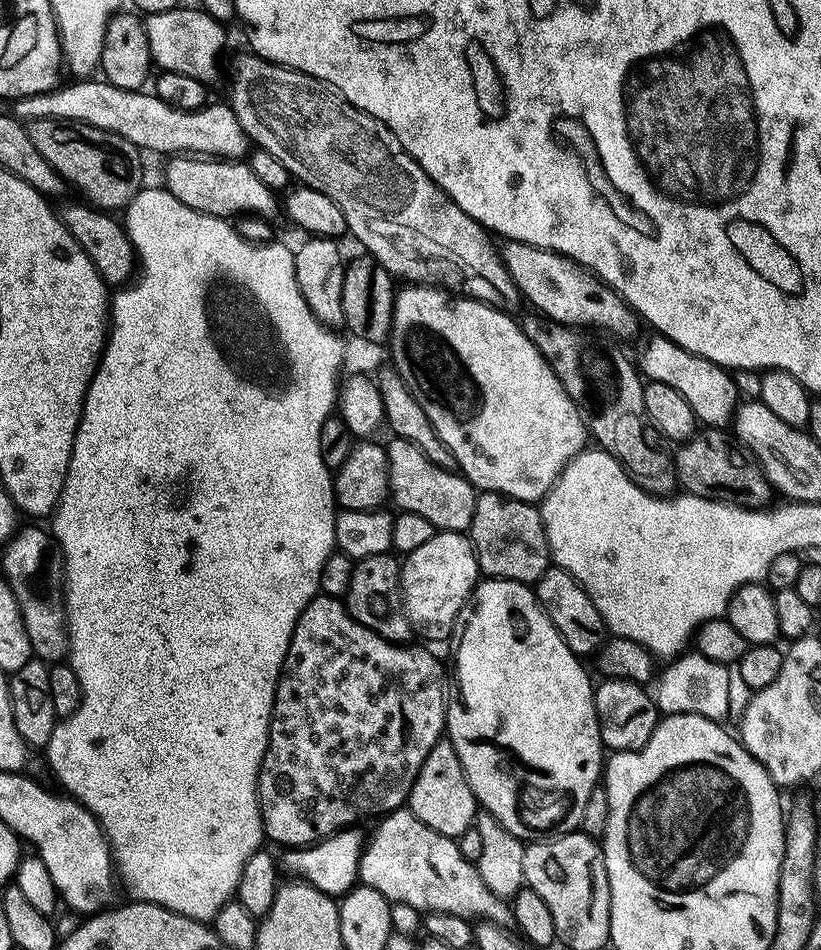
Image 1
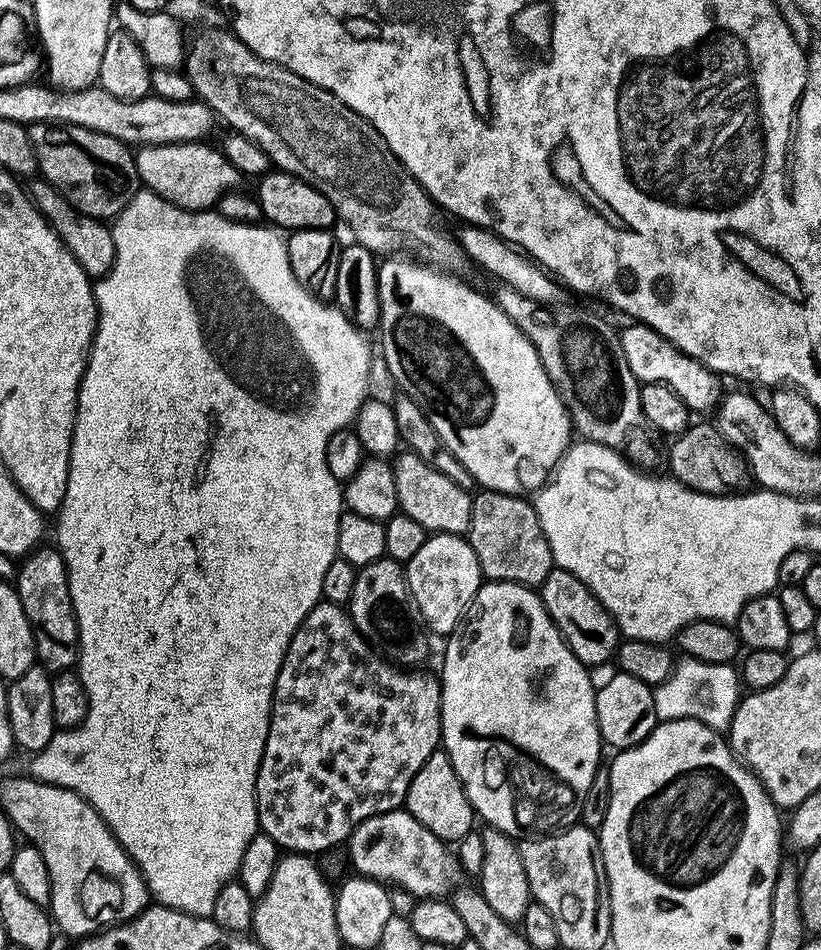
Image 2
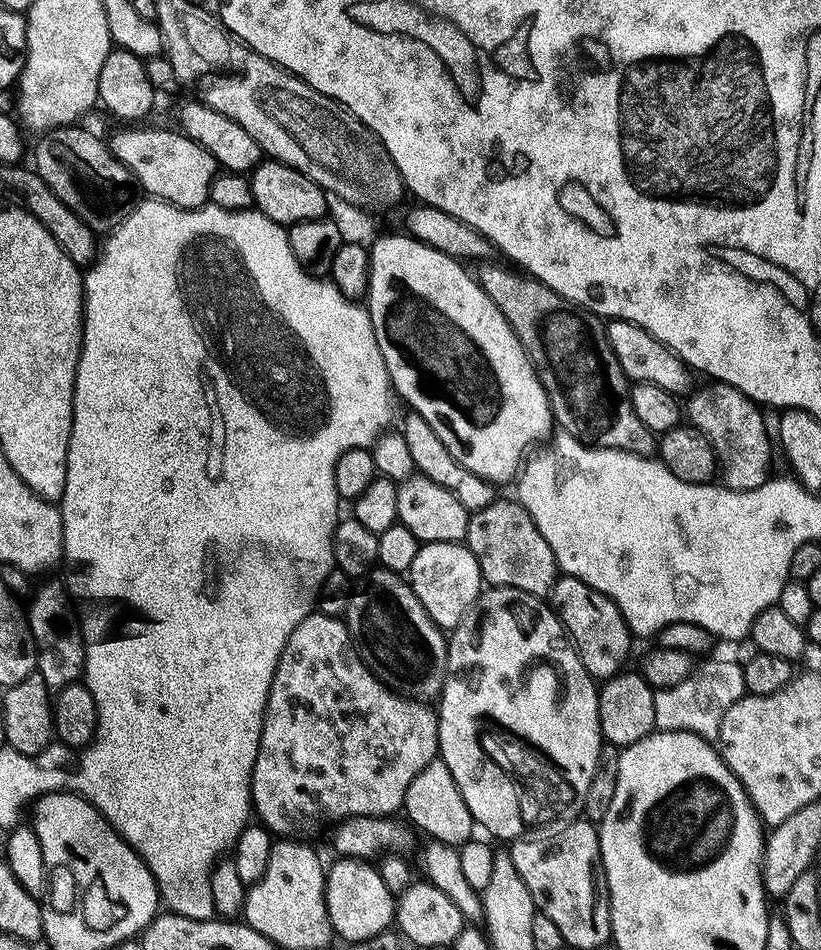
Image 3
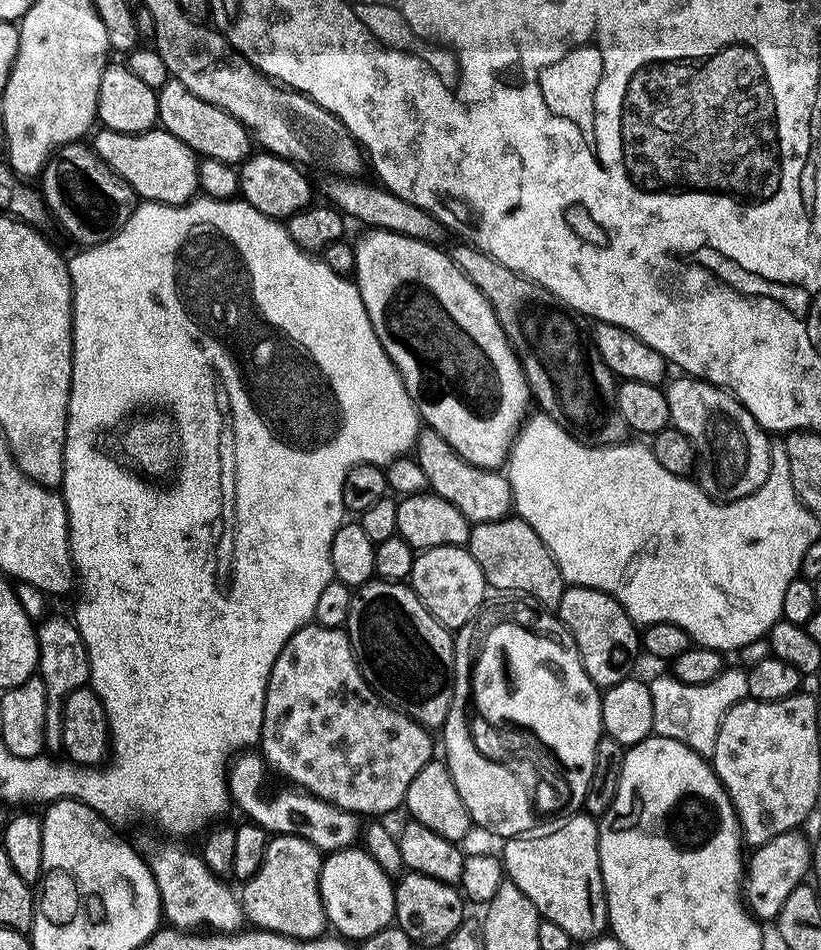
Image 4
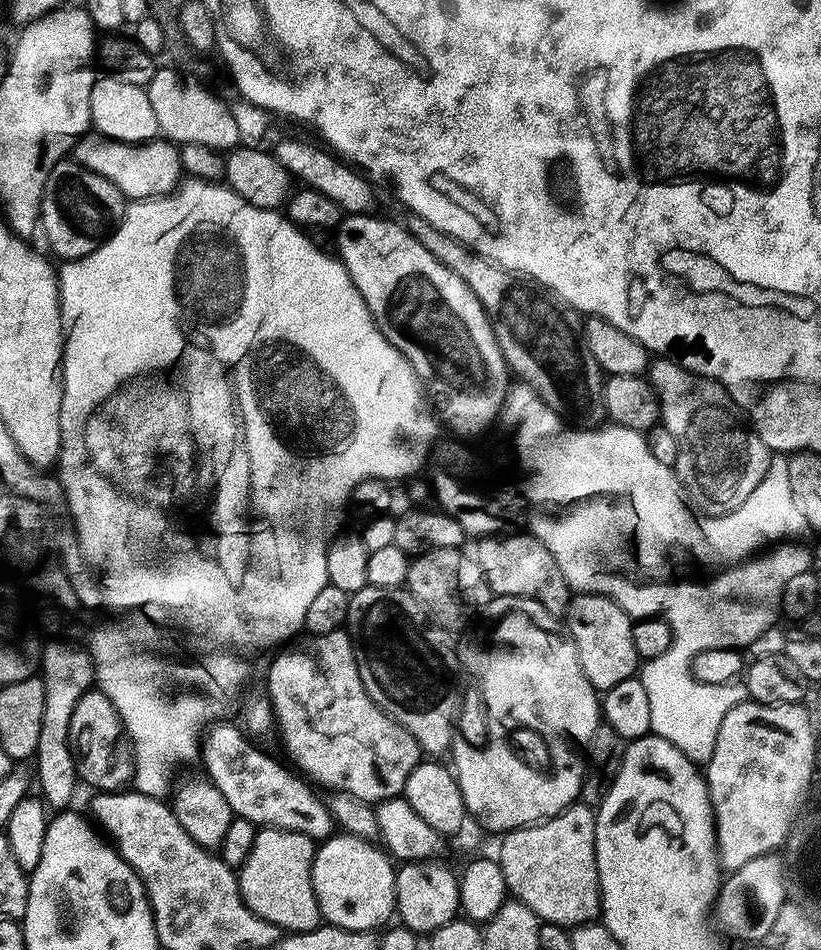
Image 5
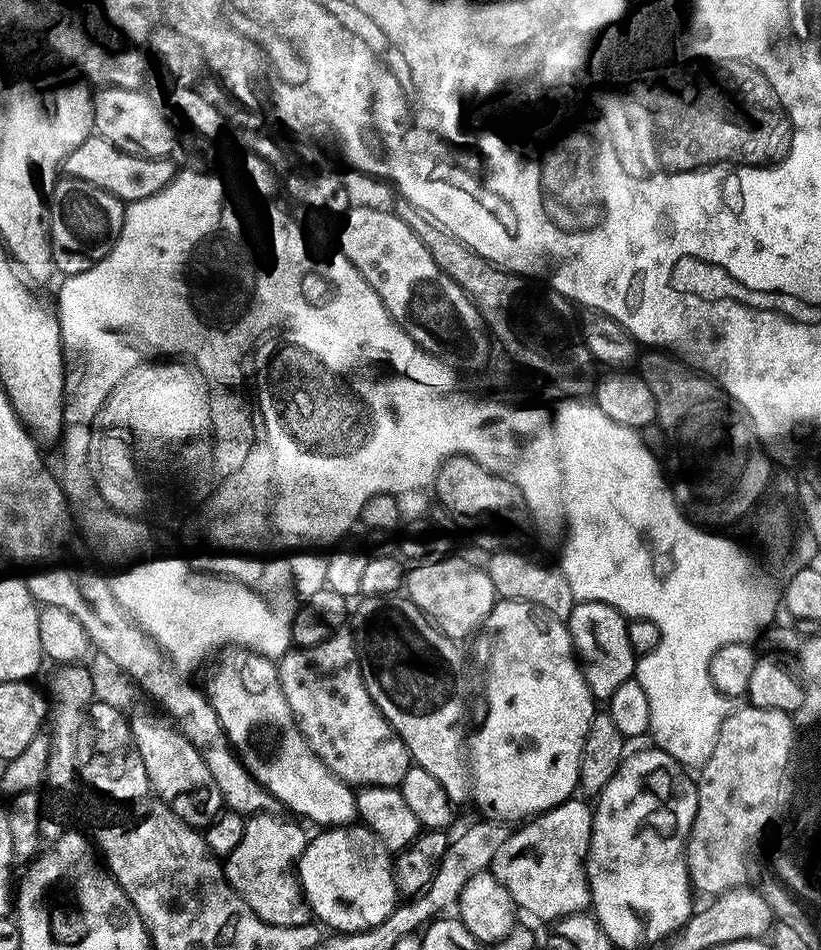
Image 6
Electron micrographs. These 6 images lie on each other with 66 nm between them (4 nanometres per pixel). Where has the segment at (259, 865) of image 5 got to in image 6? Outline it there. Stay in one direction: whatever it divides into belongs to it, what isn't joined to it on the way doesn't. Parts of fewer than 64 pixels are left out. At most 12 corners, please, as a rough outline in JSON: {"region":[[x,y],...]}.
{"region":[[247,817],[224,874],[267,924],[302,926],[309,833]]}

